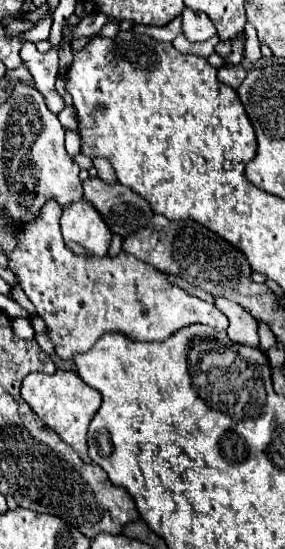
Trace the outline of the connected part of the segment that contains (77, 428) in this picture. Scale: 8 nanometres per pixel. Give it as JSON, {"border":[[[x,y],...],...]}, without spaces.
{"border":[[[56,370],[54,374],[44,374],[44,372],[32,372],[22,380],[22,398],[30,404],[30,408],[38,414],[42,422],[52,426],[56,434],[74,448],[74,452],[84,460],[90,462],[88,456],[88,444],[86,444],[86,432],[88,424],[98,412],[102,404],[102,396],[98,390],[88,388],[78,376],[78,372],[64,372]]]}

